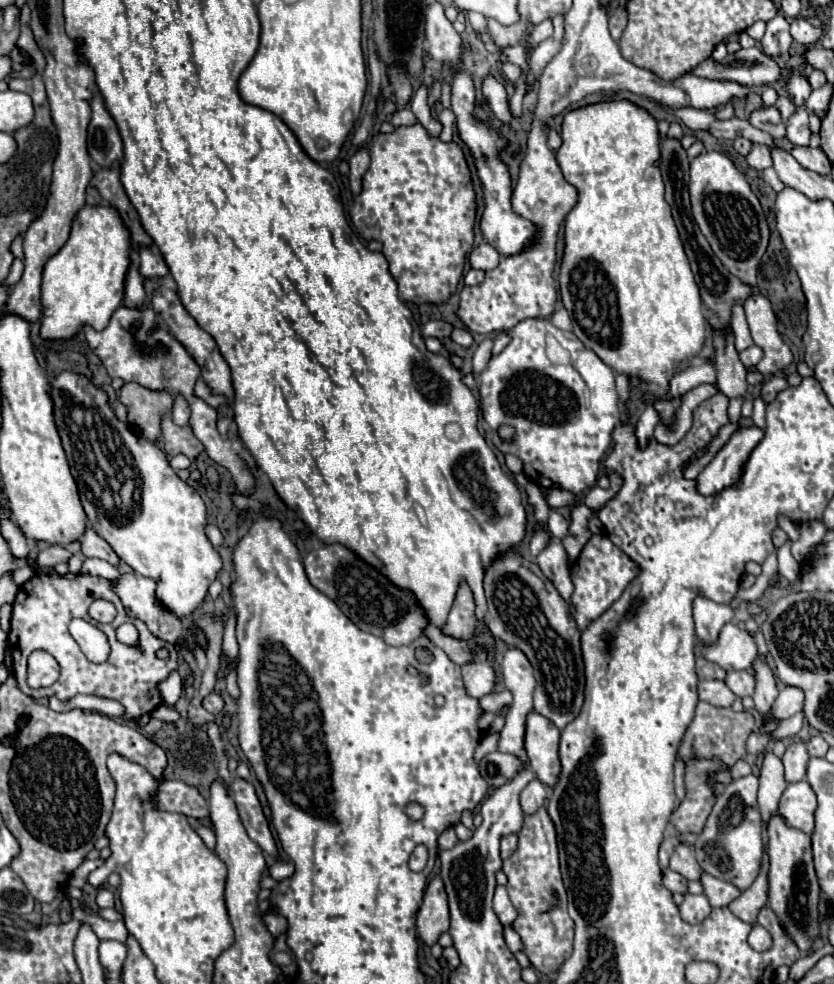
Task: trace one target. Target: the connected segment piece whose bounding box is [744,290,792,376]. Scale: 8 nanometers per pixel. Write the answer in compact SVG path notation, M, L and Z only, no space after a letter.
M756 290L754 296L744 302L744 312L754 344L764 350L764 358L756 364L756 370L764 376L778 374L792 362L792 352L776 330L776 316L770 300Z

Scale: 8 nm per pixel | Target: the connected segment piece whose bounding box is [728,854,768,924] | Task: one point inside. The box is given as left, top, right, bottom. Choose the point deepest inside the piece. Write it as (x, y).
(747, 905)

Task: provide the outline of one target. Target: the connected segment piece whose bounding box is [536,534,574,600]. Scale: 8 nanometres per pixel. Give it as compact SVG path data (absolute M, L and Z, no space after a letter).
M550 534L550 542L540 552L536 562L540 564L542 572L552 580L552 584L556 584L556 590L560 592L560 596L564 596L564 600L570 600L574 586L572 586L572 580L570 580L568 554L562 546L562 540Z

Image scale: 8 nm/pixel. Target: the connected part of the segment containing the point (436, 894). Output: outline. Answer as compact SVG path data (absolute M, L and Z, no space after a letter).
M434 876L426 886L426 894L416 918L416 930L420 938L428 946L432 946L438 942L438 936L448 930L448 920L450 916L448 916L448 900L444 884L440 876Z

